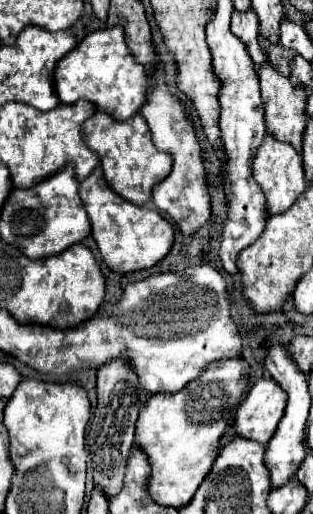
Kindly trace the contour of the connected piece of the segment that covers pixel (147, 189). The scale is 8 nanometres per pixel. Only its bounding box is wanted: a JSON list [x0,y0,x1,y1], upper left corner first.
[82,112,172,206]

